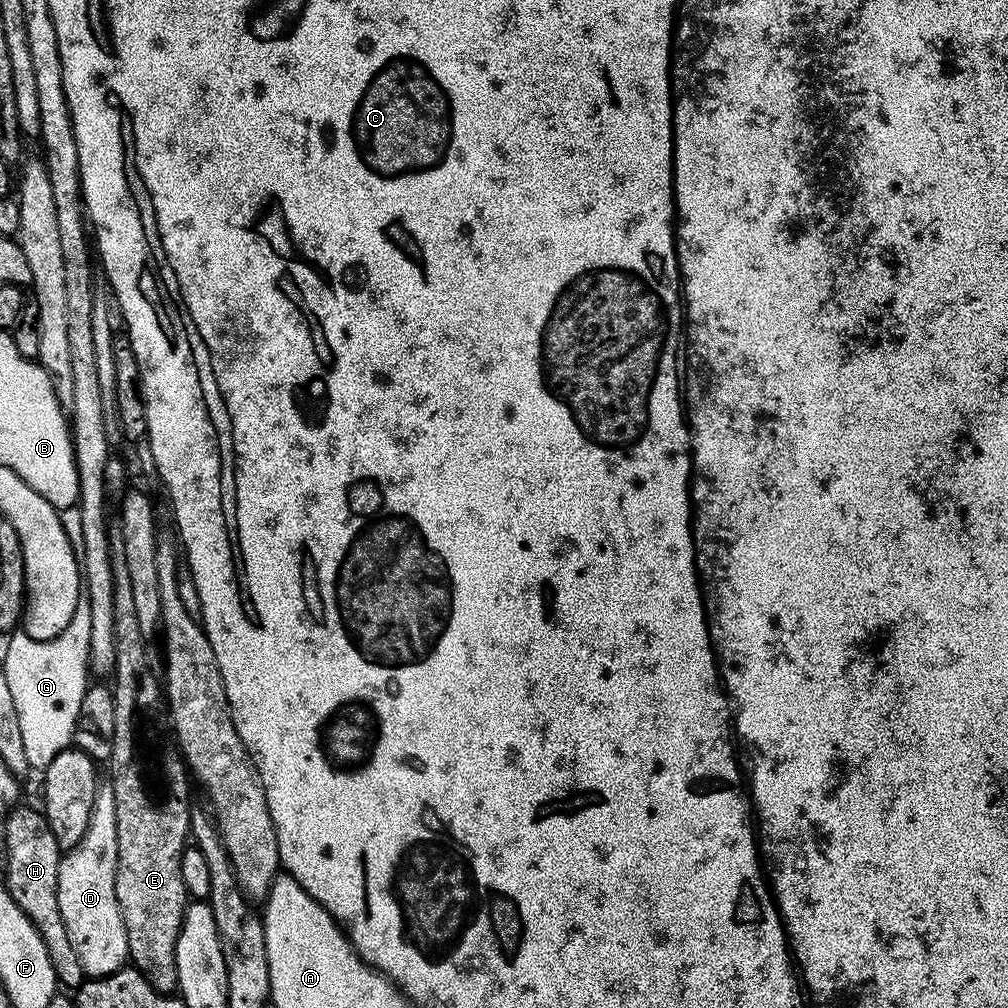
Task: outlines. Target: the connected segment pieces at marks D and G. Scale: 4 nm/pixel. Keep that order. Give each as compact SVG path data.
M111 783L97 787L90 826L78 842L61 855L58 866L58 910L66 922L66 934L74 942L74 954L89 977L109 976L129 963L126 926L116 897L116 863L118 862L118 822L114 814Z
M81 594L70 626L54 639L35 640L23 634L12 634L7 640L8 649L4 652L2 667L6 670L6 682L10 682L14 707L18 710L28 767L43 770L54 762L60 751L73 743L78 710L82 706L84 691L90 686L90 602L87 595Z

